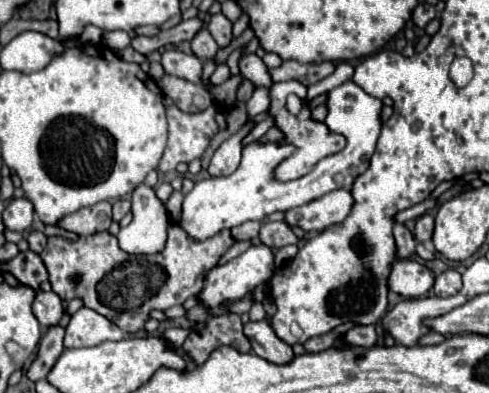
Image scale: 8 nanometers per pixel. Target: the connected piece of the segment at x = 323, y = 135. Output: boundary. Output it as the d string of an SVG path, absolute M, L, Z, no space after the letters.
M283 81L283 83L273 83L269 87L269 99L271 99L271 105L269 105L269 113L271 117L275 119L275 127L283 133L285 139L281 139L281 143L289 143L293 145L297 151L283 159L277 167L275 167L275 177L277 181L291 181L291 179L299 179L303 175L307 175L307 171L311 171L315 167L315 163L319 163L319 159L327 157L327 155L333 155L337 151L341 151L345 147L345 139L343 135L339 133L333 133L323 121L315 121L311 117L311 109L305 107L299 115L289 115L287 109L285 109L285 99L289 93L295 93L299 95L301 99L307 97L307 87L299 81Z

